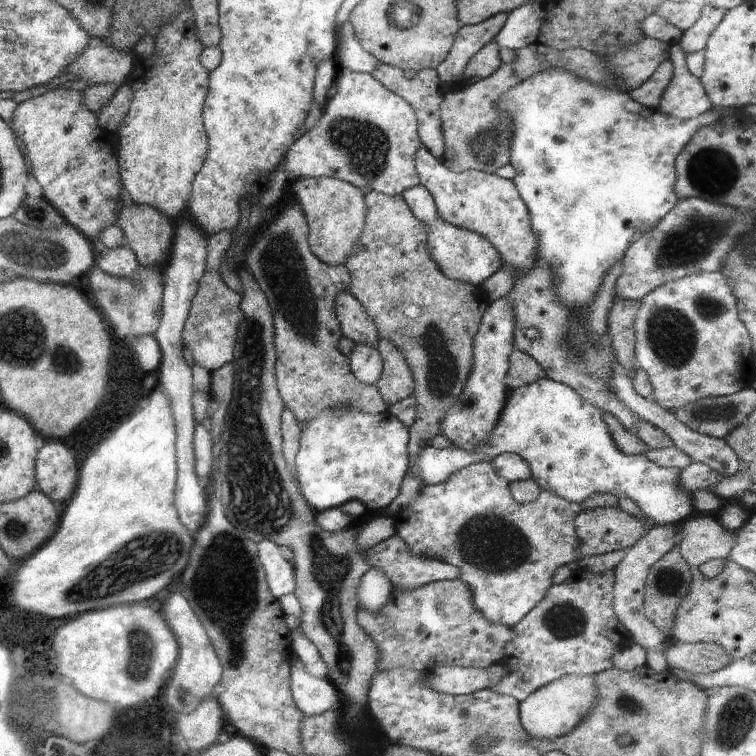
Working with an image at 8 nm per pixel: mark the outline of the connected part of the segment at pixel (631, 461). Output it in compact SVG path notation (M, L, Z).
M543 378L532 384L524 384L520 388L512 389L512 394L507 397L504 410L496 423L496 428L490 434L490 440L484 448L476 452L466 452L458 447L436 449L429 444L424 452L418 456L418 474L422 476L424 484L437 485L452 480L458 472L468 468L470 464L479 462L491 462L500 453L516 453L526 462L532 470L532 479L540 486L542 491L556 492L560 498L568 502L578 503L586 500L588 496L604 492L620 498L630 498L638 504L642 514L654 525L680 525L692 513L692 493L682 490L678 478L681 468L660 467L644 455L629 455L615 446L614 440L607 425L608 417L600 412L599 408L592 406L587 400L583 400L570 386Z

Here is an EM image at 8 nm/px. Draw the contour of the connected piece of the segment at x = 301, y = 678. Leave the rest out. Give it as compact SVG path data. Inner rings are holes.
M304 670L295 673L294 680L290 682L290 691L298 710L312 716L336 708L340 702L334 685Z

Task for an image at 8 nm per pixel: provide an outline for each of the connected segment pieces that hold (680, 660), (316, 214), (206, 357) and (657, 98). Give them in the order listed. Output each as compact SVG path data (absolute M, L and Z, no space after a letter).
M672 643L665 652L671 669L677 668L694 676L712 674L734 662L734 658L714 643Z
M298 178L296 182L293 182L293 193L298 197L298 202L308 224L308 244L318 260L332 264L332 266L342 266L346 262L346 258L352 254L352 248L358 244L358 238L362 236L362 230L366 224L364 196L369 192L370 190L360 190L360 188L338 178Z
M204 273L202 280L198 283L196 296L190 307L190 314L182 332L184 347L190 348L196 364L200 364L206 370L215 371L223 364L234 360L236 350L236 335L240 322L244 320L244 312L240 310L242 302L241 294L234 292L220 277L220 273Z
M668 57L662 60L656 67L656 72L649 76L644 84L632 91L628 91L628 96L646 108L658 109L662 102L664 91L672 82L674 66Z

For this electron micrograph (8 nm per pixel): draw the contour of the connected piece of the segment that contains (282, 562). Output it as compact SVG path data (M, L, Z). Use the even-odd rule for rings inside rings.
M263 540L257 544L257 554L270 592L277 598L294 593L296 581L293 565L284 558L280 547L272 541Z

